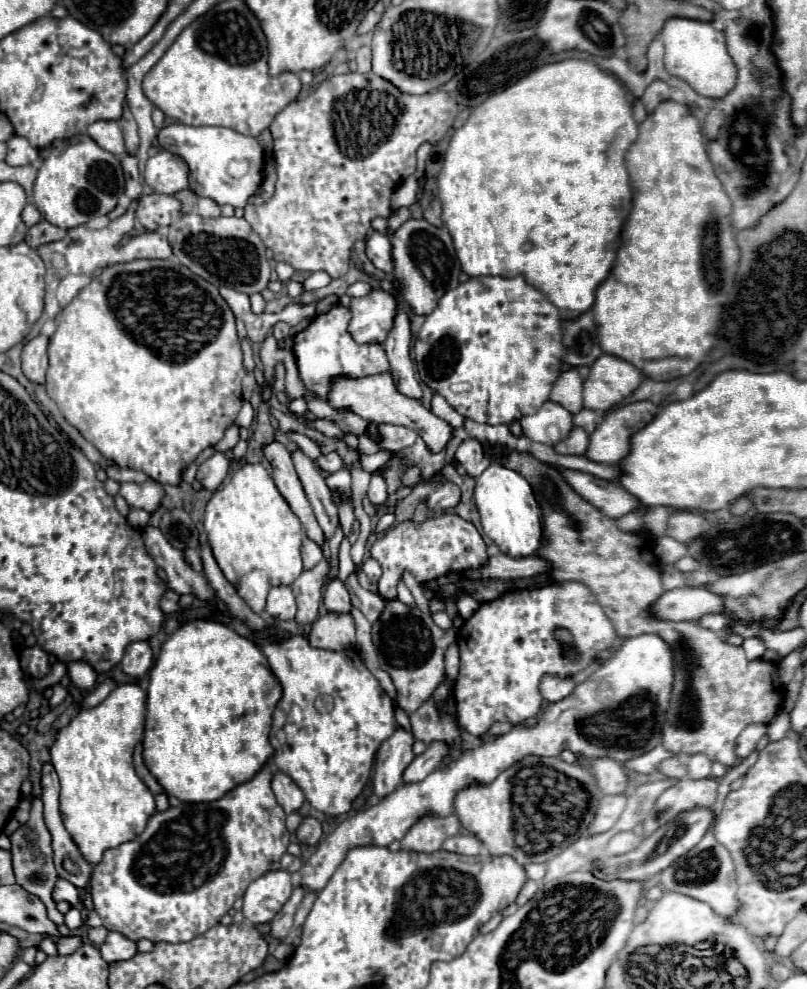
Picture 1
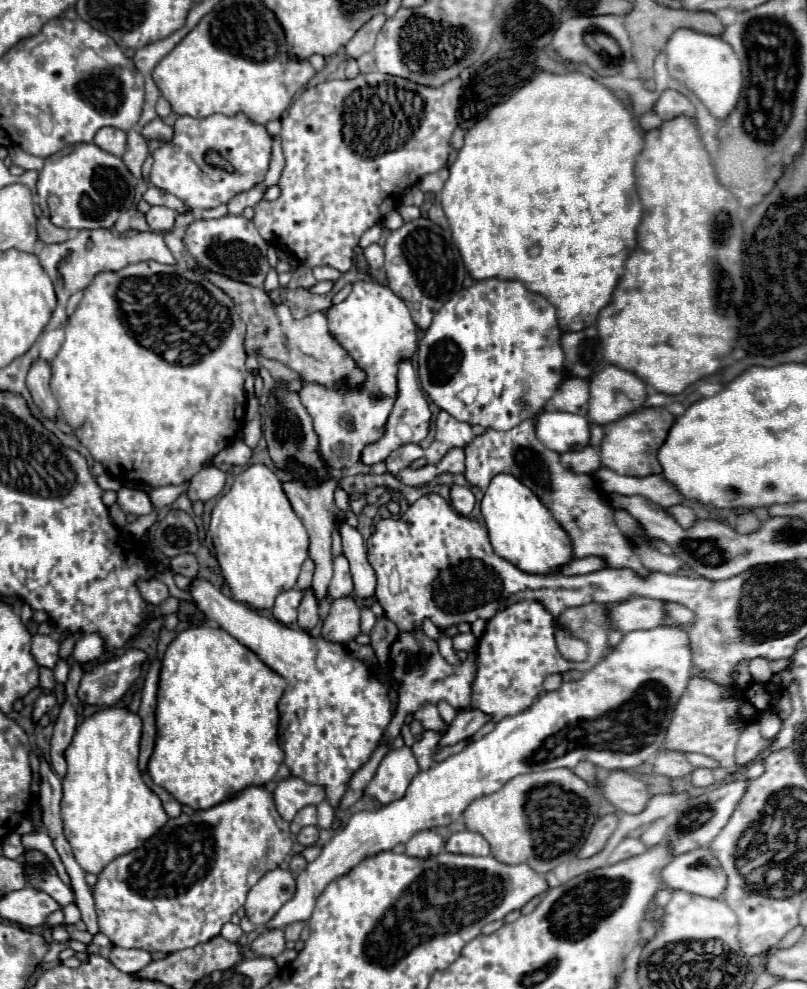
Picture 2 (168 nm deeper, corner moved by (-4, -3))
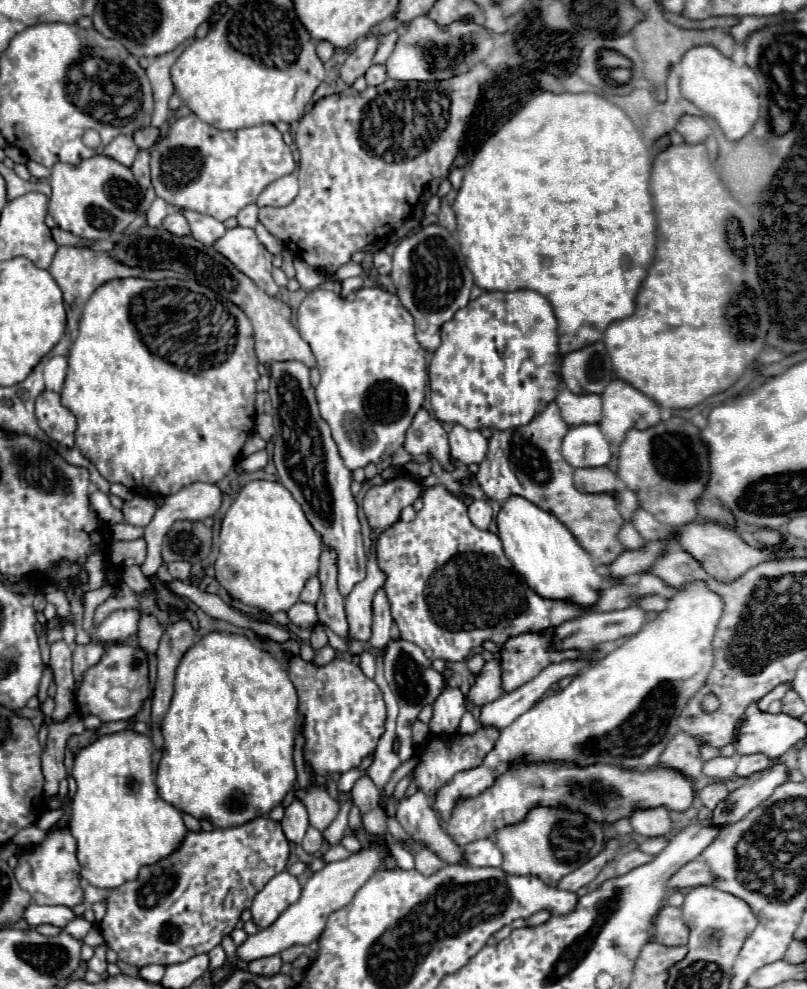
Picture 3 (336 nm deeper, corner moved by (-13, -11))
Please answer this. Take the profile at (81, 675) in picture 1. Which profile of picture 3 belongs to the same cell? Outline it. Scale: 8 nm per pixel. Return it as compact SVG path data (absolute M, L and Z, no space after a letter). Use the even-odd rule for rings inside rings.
M116 610L98 626L94 640L100 644L126 642L132 634L136 634L138 618L140 618L138 610Z

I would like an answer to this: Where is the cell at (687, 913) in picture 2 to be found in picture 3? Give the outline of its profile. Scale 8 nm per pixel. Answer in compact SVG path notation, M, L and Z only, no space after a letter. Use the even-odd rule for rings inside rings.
M714 886L692 888L686 894L686 900L682 904L682 918L690 930L688 954L684 956L684 960L680 960L682 968L686 968L688 964L694 964L696 960L702 960L702 962L720 960L720 964L724 964L724 960L732 960L732 956L738 956L738 950L742 948L744 940L750 936L750 932L758 924L756 916L750 912L750 908L748 908L748 904L744 904L744 900L740 900L728 892L720 892Z

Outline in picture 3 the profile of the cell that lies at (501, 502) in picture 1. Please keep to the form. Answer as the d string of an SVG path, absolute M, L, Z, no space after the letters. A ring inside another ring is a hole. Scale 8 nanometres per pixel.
M510 496L500 508L496 524L506 558L536 594L552 600L576 600L576 604L594 604L598 600L600 588L606 584L604 576L596 572L590 554L554 514L522 496Z

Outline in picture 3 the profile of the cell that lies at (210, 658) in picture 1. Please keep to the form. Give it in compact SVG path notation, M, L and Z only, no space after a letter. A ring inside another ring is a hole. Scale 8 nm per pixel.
M226 632L206 634L182 656L176 670L172 704L162 722L164 748L156 772L158 794L198 820L208 818L216 828L238 826L268 814L296 782L292 760L296 708L298 694L280 660L246 636Z

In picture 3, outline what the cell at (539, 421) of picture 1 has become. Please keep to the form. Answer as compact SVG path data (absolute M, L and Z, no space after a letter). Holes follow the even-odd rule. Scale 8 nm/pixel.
M598 424L572 426L562 440L562 456L572 468L606 466L610 462L610 444Z

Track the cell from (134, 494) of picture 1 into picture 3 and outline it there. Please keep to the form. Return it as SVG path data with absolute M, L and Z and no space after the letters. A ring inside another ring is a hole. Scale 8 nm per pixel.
M142 494L134 496L132 500L124 502L124 506L122 506L124 520L134 526L146 526L154 518L154 512L156 512L154 500L150 496L142 496Z

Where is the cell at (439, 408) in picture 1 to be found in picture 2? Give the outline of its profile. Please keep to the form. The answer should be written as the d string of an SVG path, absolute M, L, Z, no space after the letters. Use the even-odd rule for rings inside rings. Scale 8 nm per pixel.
M439 412L437 416L437 434L433 444L425 450L425 458L429 464L437 464L451 448L465 448L473 440L471 426L467 422L459 422L447 412Z

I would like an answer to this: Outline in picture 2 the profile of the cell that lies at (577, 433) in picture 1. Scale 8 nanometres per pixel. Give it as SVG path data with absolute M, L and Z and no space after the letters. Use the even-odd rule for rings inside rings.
M591 446L583 448L583 450L573 450L573 452L565 452L561 454L561 464L577 474L593 474L601 468L601 460L599 460L599 452Z

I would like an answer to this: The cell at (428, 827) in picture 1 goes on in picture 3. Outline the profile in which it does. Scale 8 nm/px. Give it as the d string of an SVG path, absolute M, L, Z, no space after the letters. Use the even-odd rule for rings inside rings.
M420 848L420 850L416 852L416 870L418 870L418 872L424 872L426 876L430 876L432 872L438 872L442 866L444 866L444 862L442 862L440 856L434 854L432 850Z

